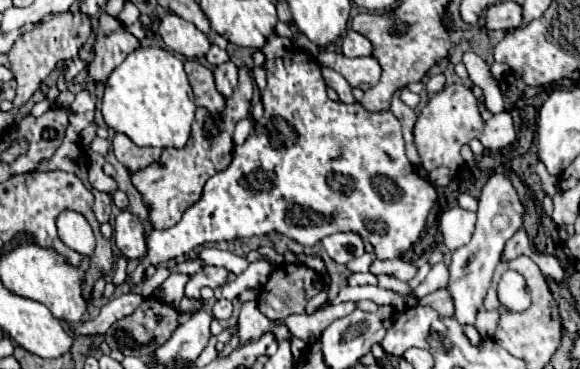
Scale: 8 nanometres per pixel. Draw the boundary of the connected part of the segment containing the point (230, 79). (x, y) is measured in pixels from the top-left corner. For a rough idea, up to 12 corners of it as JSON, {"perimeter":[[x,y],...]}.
{"perimeter":[[233,62],[213,70],[217,90],[231,98],[237,88],[237,66]]}

